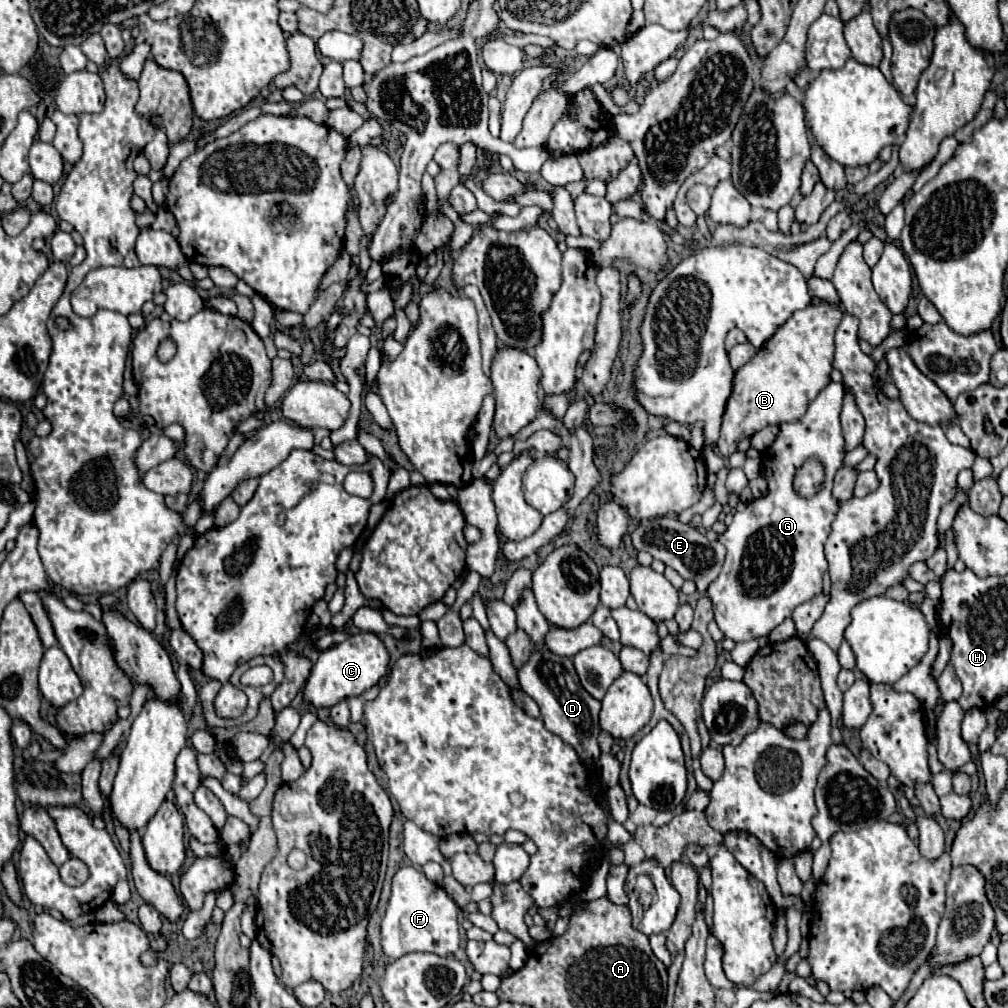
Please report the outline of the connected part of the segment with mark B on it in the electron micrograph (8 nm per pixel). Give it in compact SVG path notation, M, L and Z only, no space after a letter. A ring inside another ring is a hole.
M826 300L794 312L756 356L736 372L734 390L724 412L722 434L716 444L724 458L736 452L740 436L754 436L766 426L794 422L806 414L808 404L830 384L838 320L842 320L840 306Z

